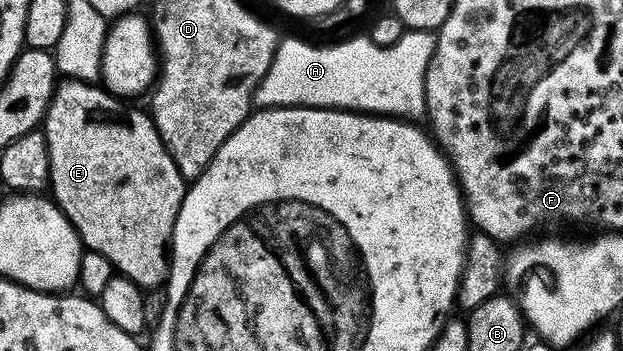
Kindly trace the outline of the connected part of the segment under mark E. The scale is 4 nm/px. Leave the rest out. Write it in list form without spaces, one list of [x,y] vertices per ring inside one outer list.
[[[63,79],[56,84],[55,94],[47,108],[46,115],[41,122],[41,132],[47,140],[47,154],[49,155],[49,171],[51,180],[49,182],[49,193],[56,205],[59,206],[66,217],[71,221],[71,226],[79,233],[79,239],[88,250],[100,253],[112,265],[116,274],[129,278],[137,283],[140,289],[150,291],[164,284],[168,279],[169,270],[169,246],[171,244],[171,232],[175,230],[177,215],[181,211],[183,196],[187,193],[188,182],[183,180],[177,163],[169,155],[161,135],[157,131],[155,122],[152,121],[150,112],[139,109],[127,110],[124,102],[118,96],[112,95],[106,88],[95,83],[76,81],[74,79]]]

